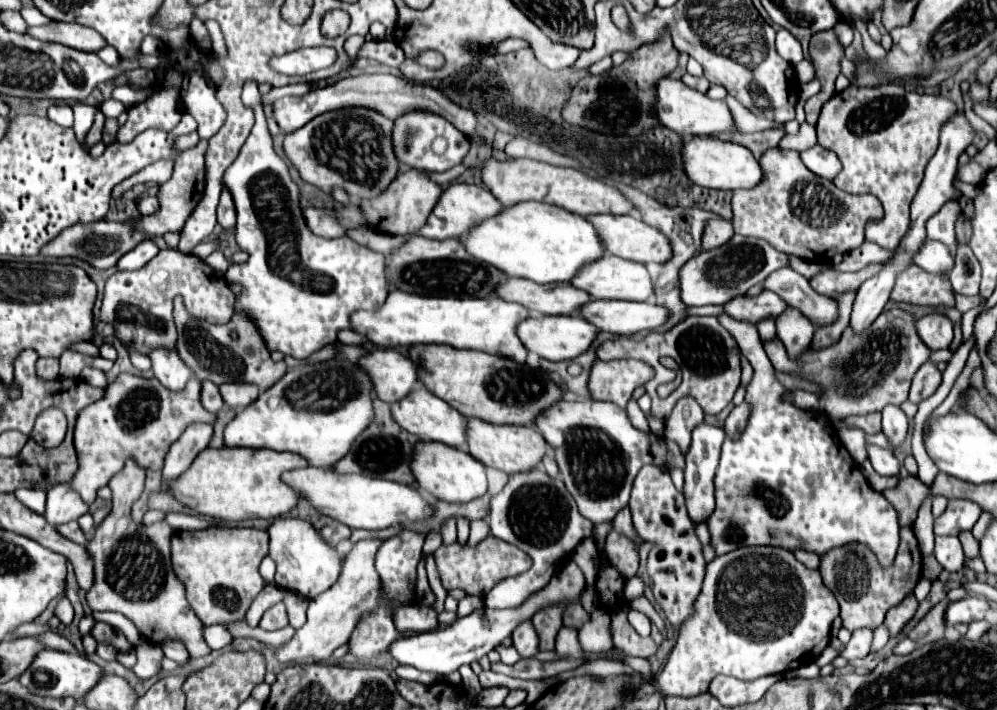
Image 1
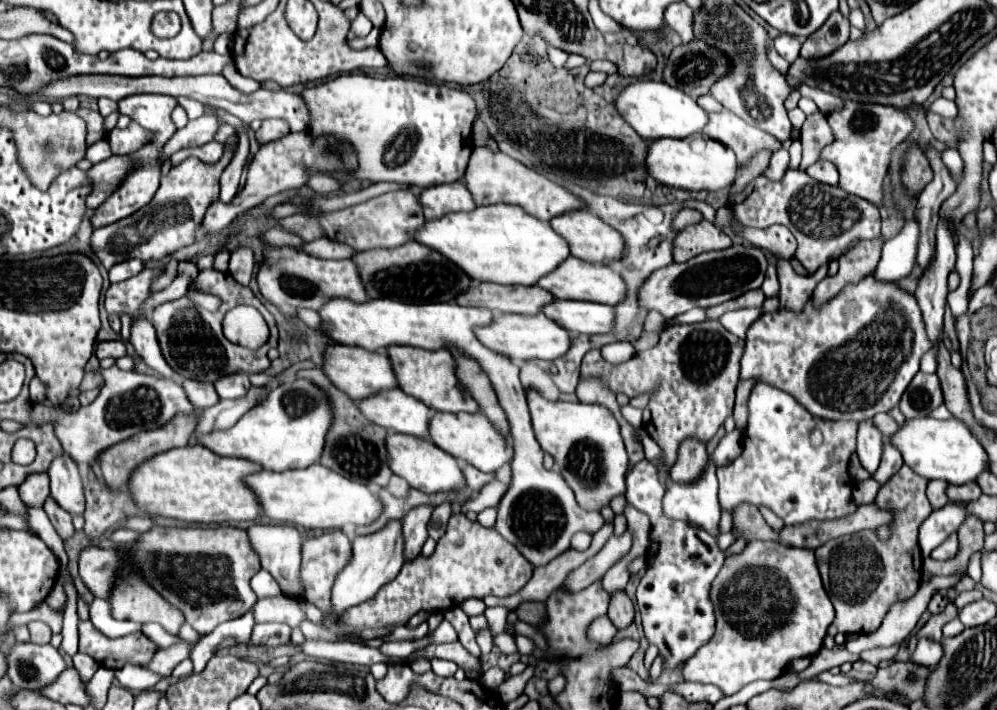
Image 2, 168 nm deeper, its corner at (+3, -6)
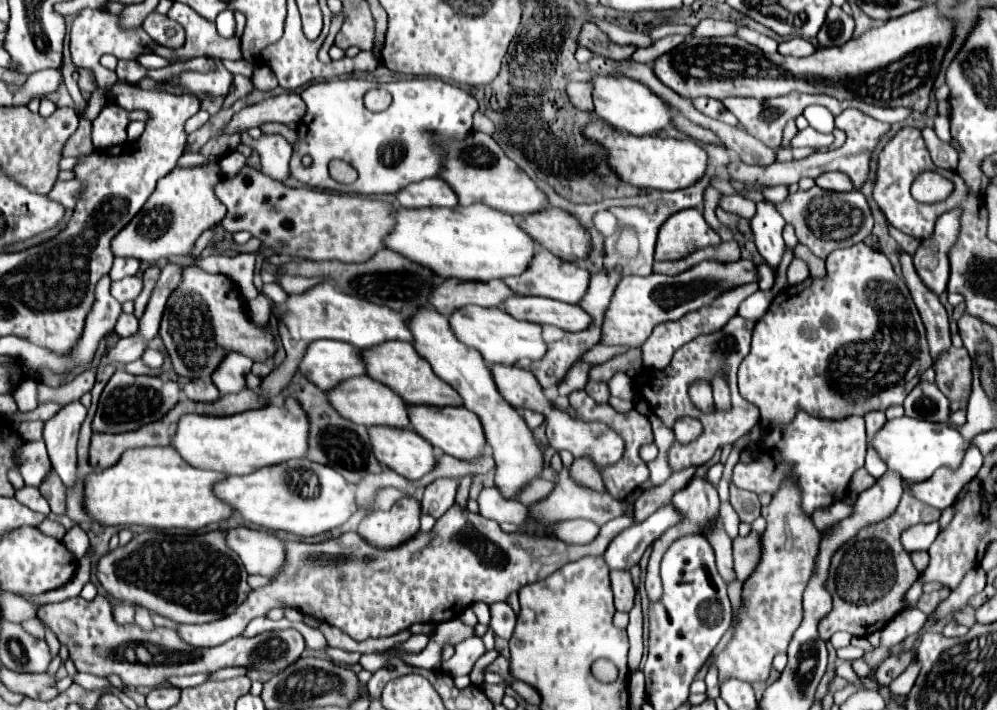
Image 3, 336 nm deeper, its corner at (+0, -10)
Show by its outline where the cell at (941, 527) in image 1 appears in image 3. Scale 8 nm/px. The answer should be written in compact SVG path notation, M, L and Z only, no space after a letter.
M932 522L932 524L916 524L912 528L908 528L900 542L904 546L906 552L916 552L916 550L928 550L932 540L938 536L940 532L940 526L938 522Z

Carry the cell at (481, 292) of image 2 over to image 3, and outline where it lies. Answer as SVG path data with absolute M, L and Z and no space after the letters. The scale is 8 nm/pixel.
M444 280L440 286L434 286L430 292L430 306L434 306L440 314L448 316L454 308L462 308L468 304L478 306L500 306L502 300L514 296L514 292L504 286L502 280L490 282L456 282Z

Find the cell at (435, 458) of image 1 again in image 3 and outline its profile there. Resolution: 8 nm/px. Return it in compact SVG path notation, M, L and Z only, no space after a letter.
M368 426L376 460L408 480L420 480L434 468L434 448L414 430L392 426Z

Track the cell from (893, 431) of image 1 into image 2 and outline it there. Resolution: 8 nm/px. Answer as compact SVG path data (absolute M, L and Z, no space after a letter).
M883 438L883 460L879 470L875 472L875 480L887 482L889 476L893 476L893 472L897 472L901 466L903 466L901 452L891 444L889 438Z

